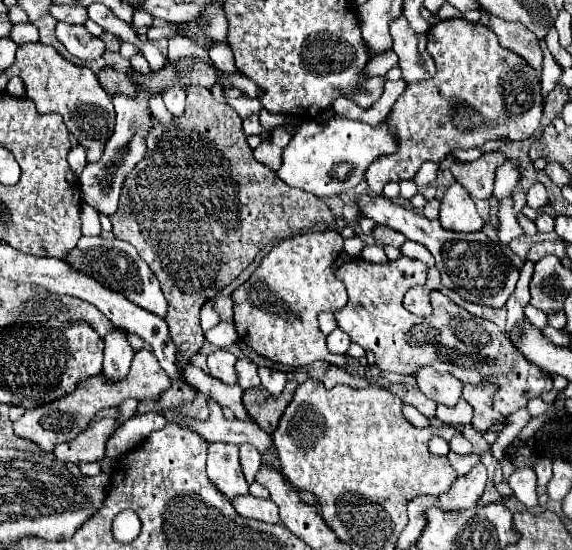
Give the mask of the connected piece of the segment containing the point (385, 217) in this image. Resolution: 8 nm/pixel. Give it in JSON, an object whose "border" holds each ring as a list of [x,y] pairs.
{"border":[[[361,194],[359,196],[359,208],[365,216],[373,218],[379,224],[385,224],[401,234],[405,234],[409,240],[423,244],[433,256],[435,256],[435,268],[441,272],[441,284],[455,290],[461,298],[483,304],[491,308],[505,306],[507,298],[515,290],[515,282],[519,278],[519,270],[511,266],[509,258],[501,252],[497,244],[493,244],[483,232],[473,234],[459,234],[443,230],[437,220],[429,220],[413,210],[405,210],[399,204],[393,204],[383,194]]]}

